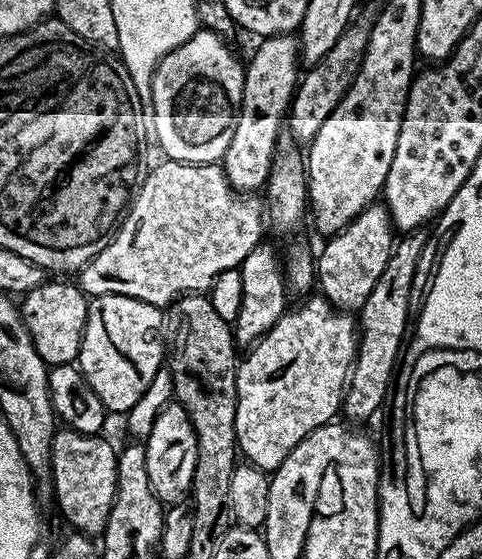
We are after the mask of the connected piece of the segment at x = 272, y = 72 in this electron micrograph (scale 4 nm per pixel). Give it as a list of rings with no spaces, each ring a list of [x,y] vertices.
[[[293,34],[268,35],[254,51],[250,63],[245,64],[244,93],[240,105],[240,117],[236,121],[236,133],[220,161],[228,181],[239,193],[258,193],[266,186],[272,169],[274,150],[278,136],[283,134],[288,119],[290,101],[298,89],[300,78],[300,52]]]

